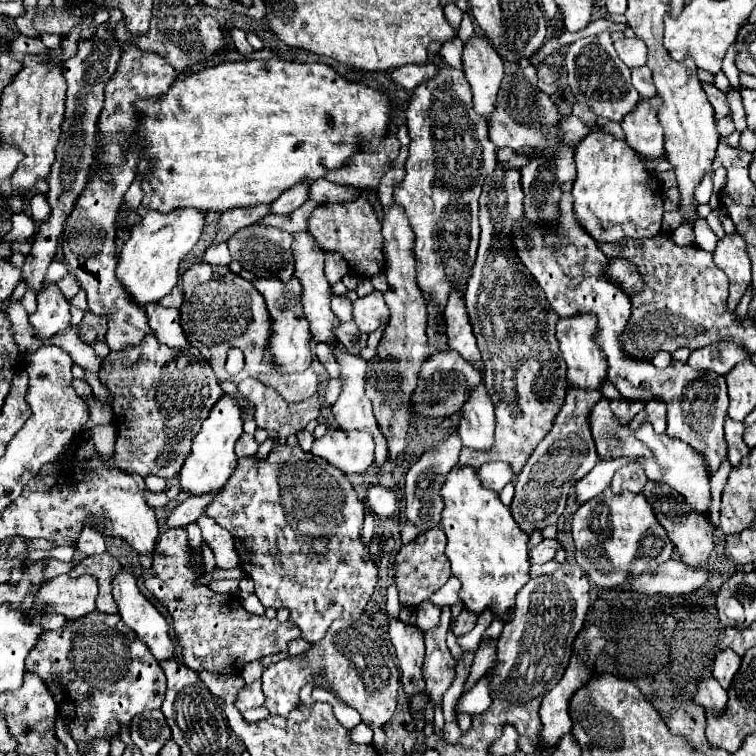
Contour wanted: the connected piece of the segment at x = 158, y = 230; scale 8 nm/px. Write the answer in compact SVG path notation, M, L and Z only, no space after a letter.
M176 208L168 214L144 210L144 216L140 216L140 220L130 228L130 238L124 244L118 262L118 278L140 306L170 294L170 290L178 284L178 266L196 246L204 226L206 214L196 208Z

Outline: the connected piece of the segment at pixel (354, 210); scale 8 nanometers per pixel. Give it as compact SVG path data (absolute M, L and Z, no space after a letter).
M356 198L354 202L344 204L322 204L316 206L308 218L308 230L316 236L320 248L324 252L338 252L346 258L352 272L360 276L372 276L382 272L384 256L382 256L382 234L380 222L368 200Z

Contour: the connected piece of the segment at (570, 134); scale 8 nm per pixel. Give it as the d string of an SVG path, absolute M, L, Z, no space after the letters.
M564 116L562 130L564 130L564 140L572 146L576 146L588 134L588 126L576 116Z

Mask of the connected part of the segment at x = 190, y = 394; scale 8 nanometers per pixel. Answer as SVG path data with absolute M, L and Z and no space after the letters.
M148 332L140 344L128 346L118 352L110 352L104 358L104 368L100 376L102 384L108 386L108 390L114 394L114 426L118 428L118 440L116 440L116 466L120 470L128 470L130 474L156 474L160 478L172 478L180 472L182 460L186 458L186 452L190 450L190 440L194 432L198 432L202 420L208 416L212 406L224 396L220 382L216 380L212 366L208 360L198 354L198 358L188 358L188 350L182 348L170 348L162 342L158 342L154 332Z

